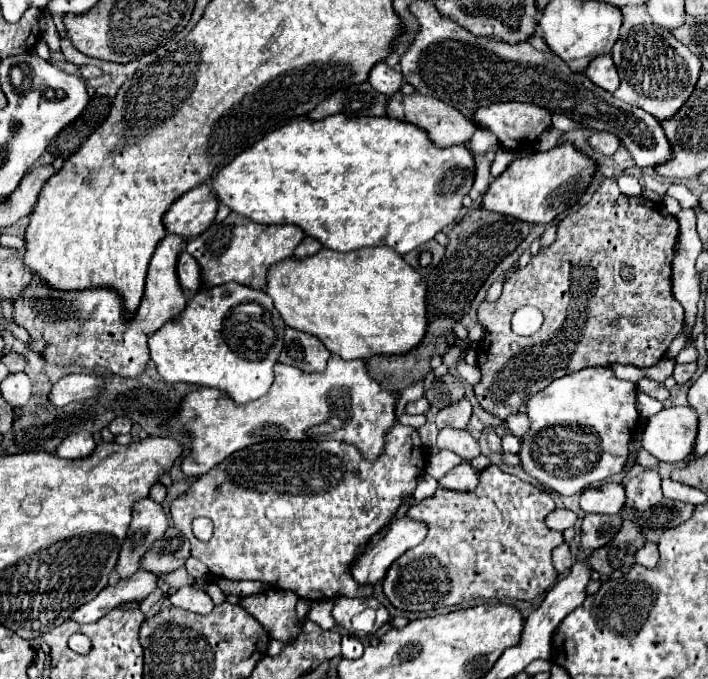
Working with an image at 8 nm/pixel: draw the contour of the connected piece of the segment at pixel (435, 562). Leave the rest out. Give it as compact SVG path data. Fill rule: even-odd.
M495 464L481 470L481 480L473 492L437 488L435 496L421 500L405 514L425 522L429 532L421 544L389 566L383 578L387 600L409 612L427 612L477 598L533 600L557 582L551 552L563 544L563 534L545 524L545 516L553 510L555 502L549 492L503 472Z

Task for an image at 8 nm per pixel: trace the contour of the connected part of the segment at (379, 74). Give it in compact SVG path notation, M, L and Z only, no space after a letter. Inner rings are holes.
M379 62L377 66L373 66L373 70L369 74L369 84L375 90L383 92L385 96L393 96L403 86L403 74L395 68L387 66L385 62Z

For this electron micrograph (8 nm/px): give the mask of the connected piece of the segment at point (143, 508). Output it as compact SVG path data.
M151 498L137 500L131 516L133 520L127 532L127 542L123 544L121 558L117 562L117 572L121 578L133 576L139 570L139 560L145 552L145 546L151 546L151 542L163 536L169 526L165 510Z

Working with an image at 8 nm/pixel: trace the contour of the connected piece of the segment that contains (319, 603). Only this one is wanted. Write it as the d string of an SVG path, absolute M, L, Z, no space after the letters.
M315 600L307 612L307 620L319 624L325 630L331 630L335 626L331 608L333 608L333 600Z

